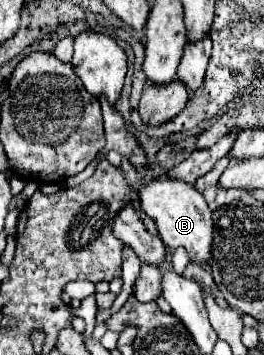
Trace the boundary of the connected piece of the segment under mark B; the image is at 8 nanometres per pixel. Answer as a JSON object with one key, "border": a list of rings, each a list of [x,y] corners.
{"border":[[[151,177],[147,183],[139,187],[139,199],[143,211],[157,223],[159,237],[169,249],[185,247],[193,263],[205,263],[211,257],[213,245],[213,219],[211,209],[205,203],[203,195],[185,181],[171,177]]]}

